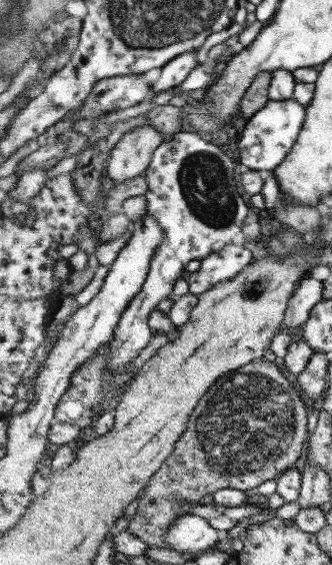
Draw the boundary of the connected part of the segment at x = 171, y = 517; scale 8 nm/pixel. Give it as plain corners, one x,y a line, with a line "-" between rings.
261,358
252,362
253,363
246,368
231,372
225,377
222,377
222,380
219,380
218,384
215,384
213,389
210,389
210,392
205,395
205,399
202,400
201,404
197,407
197,411
193,413
193,419
189,424
187,432
182,437
180,443
178,443
175,454
166,461
161,471
153,477
151,483
145,491
141,493
142,497
138,503
137,513
133,516
130,530
132,533
136,533
138,537
142,537
149,546
162,547
162,549
168,549
168,547
170,547
166,539
168,539
170,527
172,527
178,519
182,519
182,513
178,514
178,510
176,509
176,506
181,502
190,501
190,503
200,503
204,497
208,497
208,495
214,496
214,493
218,493
218,491
222,491
222,489
241,489
248,492
250,489
256,489
256,487
264,485
268,479
278,480
280,475
286,473
288,469
299,467
298,459
304,455
306,441
308,441
308,417
310,417
310,410
306,407
302,395
296,391
296,387
288,381
288,377
284,375
284,371
282,371
274,361

